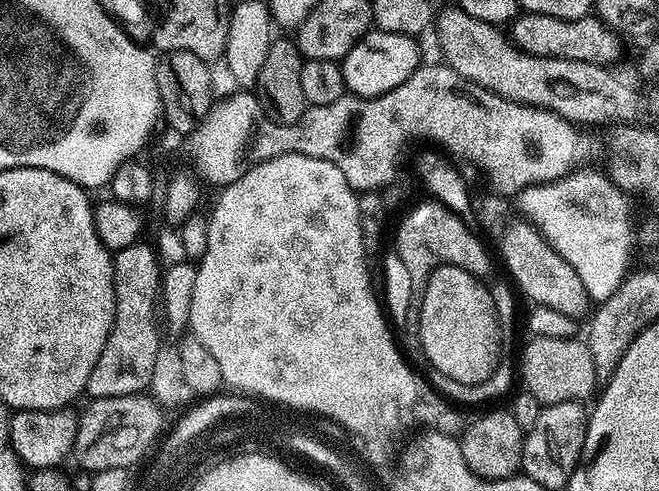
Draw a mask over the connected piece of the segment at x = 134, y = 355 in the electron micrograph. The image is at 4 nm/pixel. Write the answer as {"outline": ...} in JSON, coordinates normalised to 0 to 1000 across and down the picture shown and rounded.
{"outline":[[[208,493],[179,509],[170,523],[173,542],[171,587],[176,609],[176,637],[170,678],[149,721],[143,754],[131,792],[140,811],[179,811],[217,800],[229,778],[235,721],[246,703],[246,688],[237,678],[234,631],[243,601],[246,538],[237,532],[237,513],[220,493]]]}

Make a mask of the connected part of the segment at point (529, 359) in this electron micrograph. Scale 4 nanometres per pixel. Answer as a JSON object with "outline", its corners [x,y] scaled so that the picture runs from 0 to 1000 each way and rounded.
{"outline":[[[807,684],[803,701],[789,717],[789,749],[786,741],[786,774],[794,796],[810,802],[821,827],[847,819],[891,817],[891,807],[907,790],[901,729],[895,729],[895,713],[885,690],[829,688]]]}

